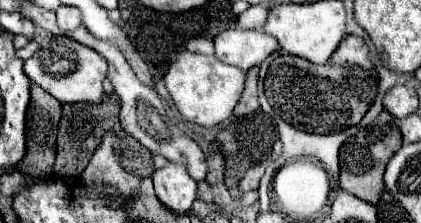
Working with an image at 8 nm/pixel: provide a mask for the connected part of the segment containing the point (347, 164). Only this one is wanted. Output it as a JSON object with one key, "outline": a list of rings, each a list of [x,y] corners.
{"outline":[[[383,110],[369,128],[359,130],[351,140],[345,142],[345,148],[341,148],[339,186],[369,204],[377,204],[385,188],[383,184],[385,166],[399,148],[401,148],[401,132],[397,128],[397,122],[387,110]]]}

